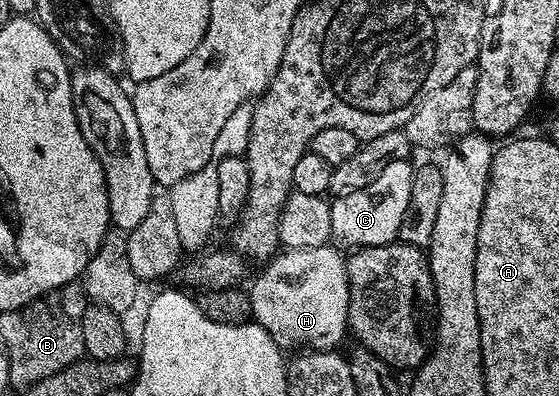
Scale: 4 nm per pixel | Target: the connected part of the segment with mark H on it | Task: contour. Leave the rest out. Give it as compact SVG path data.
M320 246L317 249L286 249L266 263L264 270L249 287L248 296L252 304L252 319L257 321L275 340L277 346L288 350L301 346L305 350L334 350L344 334L348 333L350 290L346 278L346 259L336 247Z

